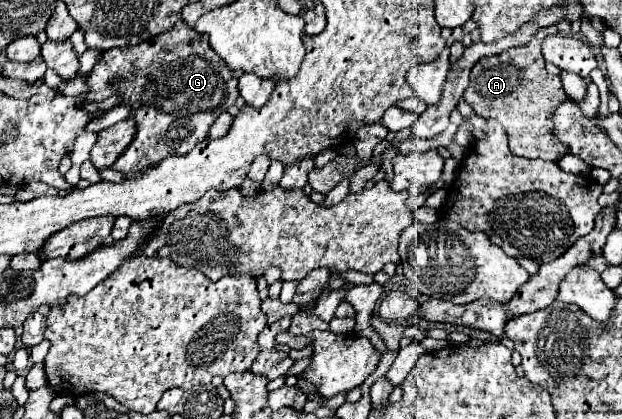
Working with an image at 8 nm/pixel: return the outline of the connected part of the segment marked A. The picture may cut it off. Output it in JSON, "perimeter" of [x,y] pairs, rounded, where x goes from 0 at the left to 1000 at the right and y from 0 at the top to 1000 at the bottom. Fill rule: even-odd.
{"perimeter":[[[892,62],[870,67],[852,110],[820,115],[801,134],[775,138],[756,177],[756,200],[746,220],[746,239],[759,253],[759,263],[775,282],[794,282],[807,291],[817,315],[820,358],[839,377],[868,377],[897,387],[913,368],[913,348],[891,329],[891,263],[913,239],[900,181],[887,181],[875,162],[871,134],[871,91],[895,81]]]}

